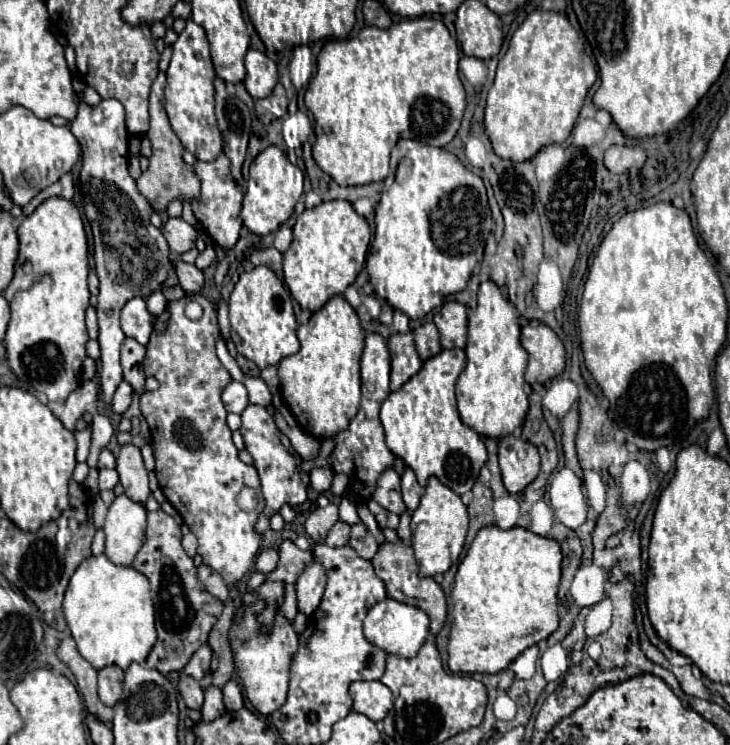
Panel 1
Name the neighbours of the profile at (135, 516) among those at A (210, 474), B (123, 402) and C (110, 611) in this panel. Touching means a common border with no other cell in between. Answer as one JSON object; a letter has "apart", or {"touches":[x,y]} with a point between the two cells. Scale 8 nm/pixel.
{"A":"apart","B":"apart","C":{"touches":[116,562]}}

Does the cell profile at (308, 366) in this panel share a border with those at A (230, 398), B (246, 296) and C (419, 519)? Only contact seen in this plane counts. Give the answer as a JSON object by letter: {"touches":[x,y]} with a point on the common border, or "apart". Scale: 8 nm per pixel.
{"A":"apart","B":{"touches":[293,353]},"C":"apart"}

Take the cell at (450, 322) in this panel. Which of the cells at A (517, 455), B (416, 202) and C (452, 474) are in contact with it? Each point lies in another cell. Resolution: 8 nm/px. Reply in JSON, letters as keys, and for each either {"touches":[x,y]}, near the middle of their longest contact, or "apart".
{"A":"apart","B":{"touches":[442,304]},"C":{"touches":[453,347]}}

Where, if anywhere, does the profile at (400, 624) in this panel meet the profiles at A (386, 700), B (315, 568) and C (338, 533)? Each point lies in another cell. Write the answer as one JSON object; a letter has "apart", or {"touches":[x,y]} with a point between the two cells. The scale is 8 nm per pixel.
{"A":"apart","B":"apart","C":"apart"}

